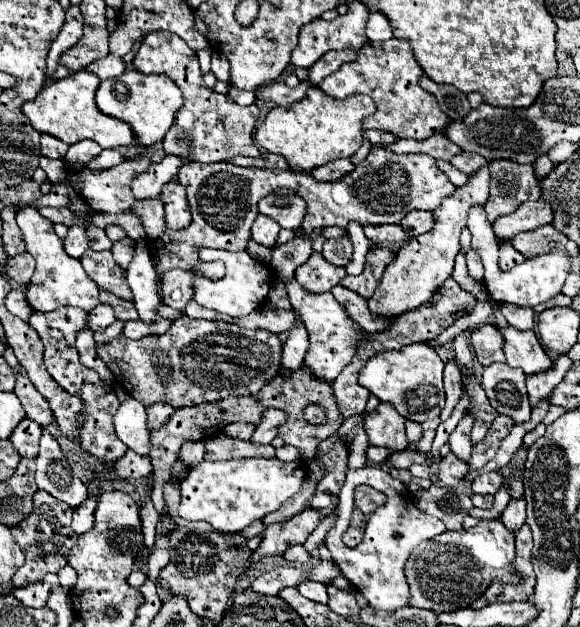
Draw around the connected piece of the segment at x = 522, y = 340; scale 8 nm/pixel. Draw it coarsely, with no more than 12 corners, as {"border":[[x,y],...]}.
{"border":[[497,327],[507,365],[525,375],[551,369],[533,329]]}

